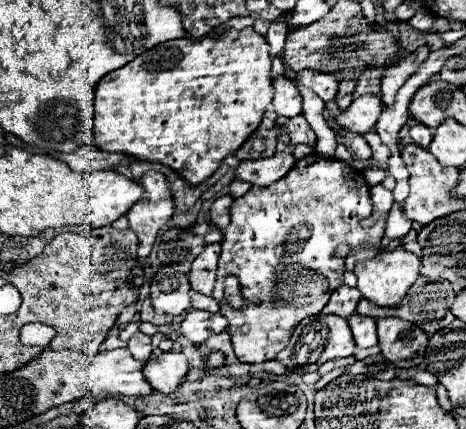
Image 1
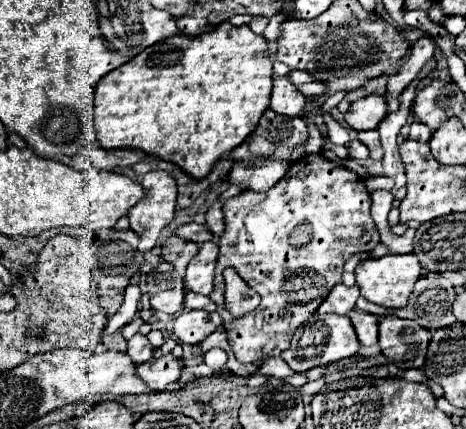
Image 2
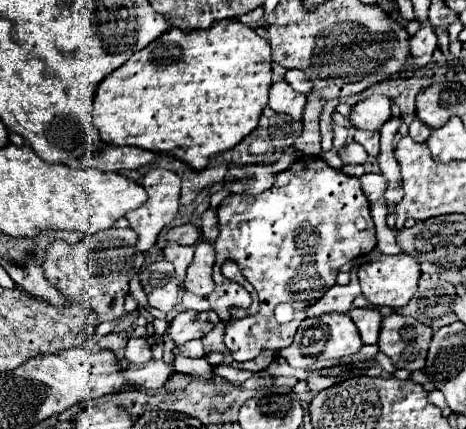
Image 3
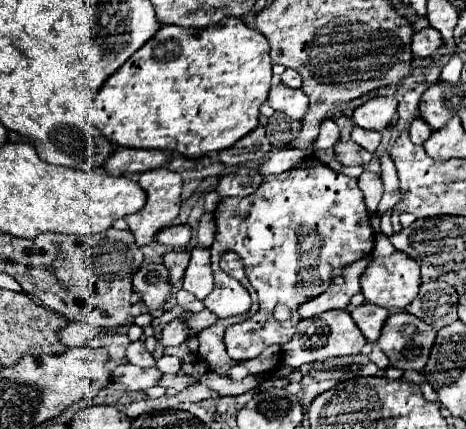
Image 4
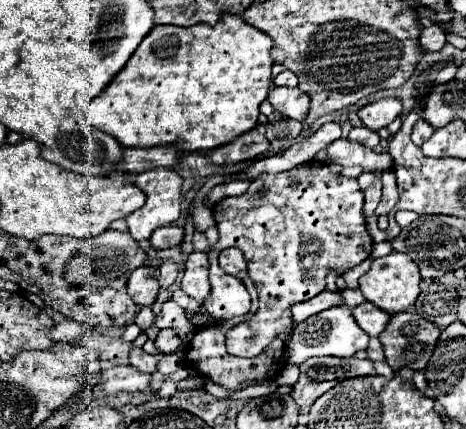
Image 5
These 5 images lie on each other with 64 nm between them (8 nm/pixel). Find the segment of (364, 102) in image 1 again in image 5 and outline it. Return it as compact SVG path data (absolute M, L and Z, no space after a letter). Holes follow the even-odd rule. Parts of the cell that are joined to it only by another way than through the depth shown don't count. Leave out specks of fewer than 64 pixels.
M380 98L358 110L358 116L364 122L364 126L372 130L380 130L388 126L400 114L402 114L402 102L398 98Z

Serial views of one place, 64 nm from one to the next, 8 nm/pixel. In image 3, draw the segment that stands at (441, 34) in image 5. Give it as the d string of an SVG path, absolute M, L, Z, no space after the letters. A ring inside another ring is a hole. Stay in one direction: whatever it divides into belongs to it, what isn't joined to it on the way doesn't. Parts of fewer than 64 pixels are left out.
M424 22L424 28L420 28L412 38L410 38L410 54L414 58L414 68L420 68L430 62L432 52L438 48L438 38L434 28Z

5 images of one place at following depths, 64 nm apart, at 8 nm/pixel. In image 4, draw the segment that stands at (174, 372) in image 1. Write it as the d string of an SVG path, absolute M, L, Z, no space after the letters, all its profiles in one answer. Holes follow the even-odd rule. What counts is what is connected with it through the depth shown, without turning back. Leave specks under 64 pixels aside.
M128 364L124 368L124 374L112 374L112 386L118 388L126 388L126 390L148 390L152 386L158 384L160 380L160 370L156 366L152 368L136 368L132 364Z

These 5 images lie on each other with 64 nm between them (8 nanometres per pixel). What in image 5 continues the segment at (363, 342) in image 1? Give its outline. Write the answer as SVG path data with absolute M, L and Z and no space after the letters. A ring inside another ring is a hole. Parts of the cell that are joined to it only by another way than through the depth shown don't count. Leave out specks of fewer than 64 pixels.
M362 302L360 306L356 306L352 310L352 316L356 318L358 326L368 334L368 336L380 336L380 332L384 332L384 328L390 322L390 314L386 314L384 310L372 306L370 302Z

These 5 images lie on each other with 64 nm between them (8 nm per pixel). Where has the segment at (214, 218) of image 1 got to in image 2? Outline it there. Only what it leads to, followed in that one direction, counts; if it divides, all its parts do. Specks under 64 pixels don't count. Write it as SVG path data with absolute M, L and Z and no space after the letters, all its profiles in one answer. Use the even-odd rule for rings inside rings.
M214 202L208 212L206 212L206 226L212 232L214 238L220 236L220 232L224 232L224 220L222 220L222 202Z

